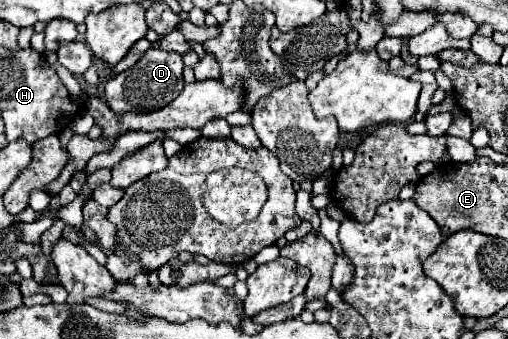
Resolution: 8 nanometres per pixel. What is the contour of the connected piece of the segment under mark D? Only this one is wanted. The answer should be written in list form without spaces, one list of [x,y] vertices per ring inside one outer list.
[[[149,49],[135,67],[117,73],[111,77],[105,85],[105,99],[107,105],[115,113],[125,113],[125,111],[135,111],[135,113],[145,113],[145,111],[155,111],[171,103],[181,91],[183,91],[183,57],[175,51],[163,51],[163,49]]]

